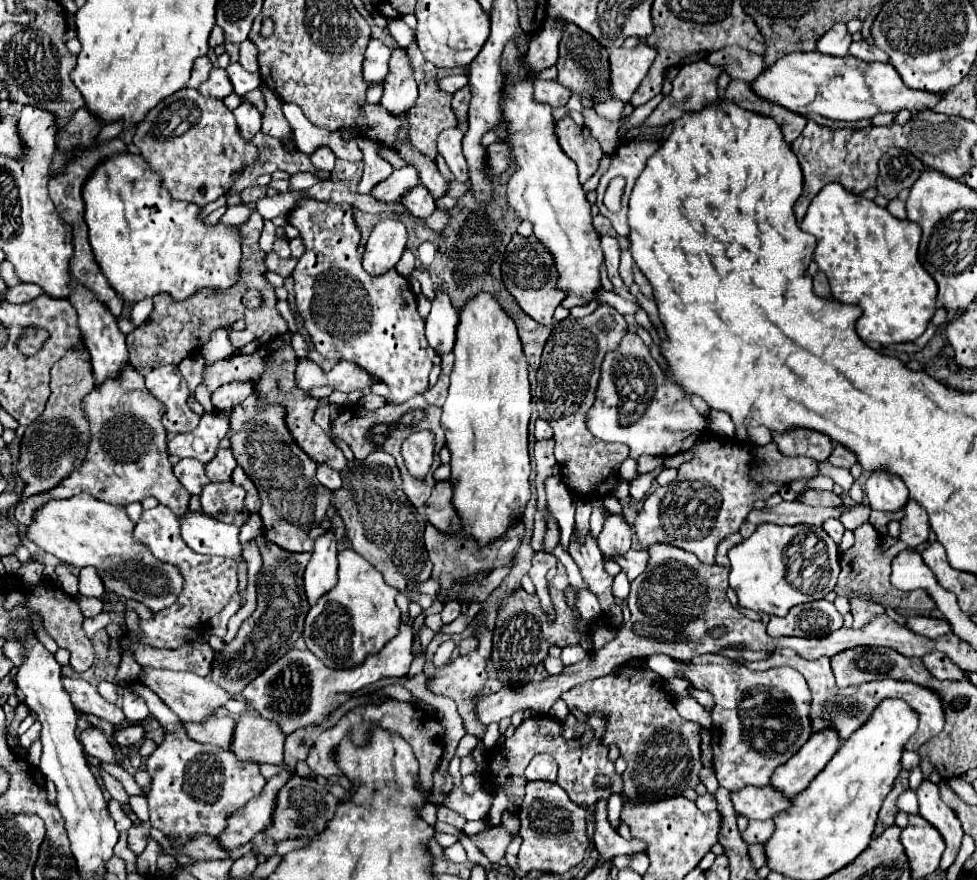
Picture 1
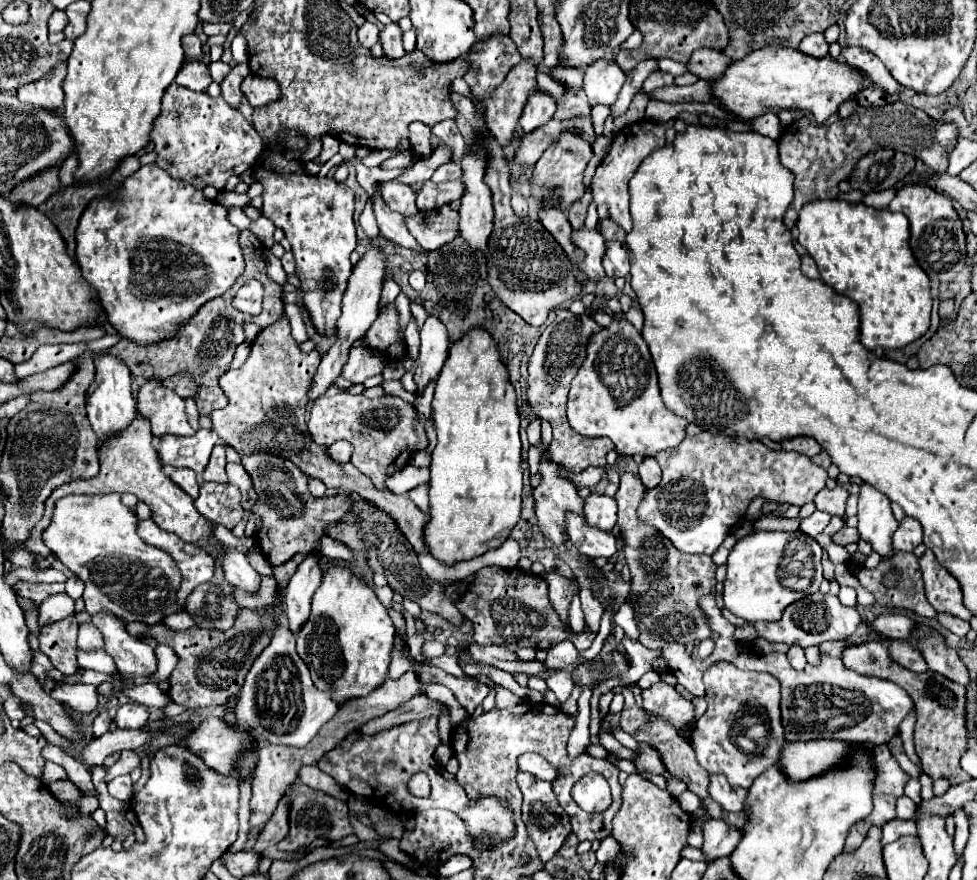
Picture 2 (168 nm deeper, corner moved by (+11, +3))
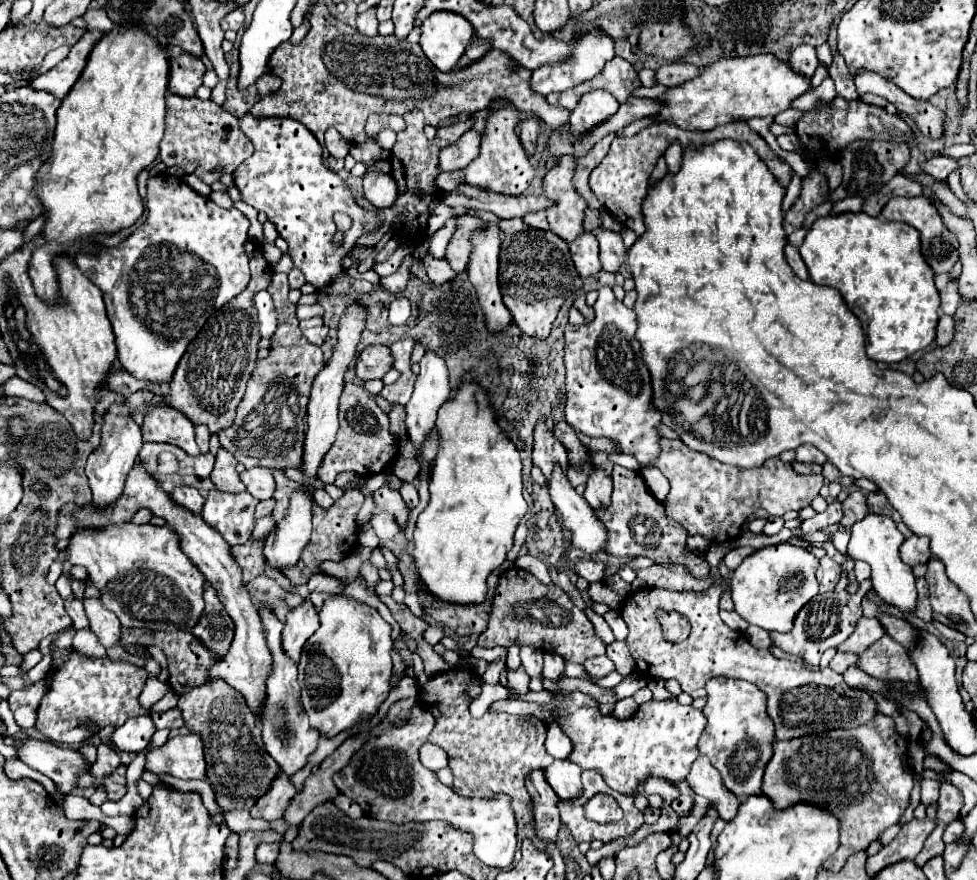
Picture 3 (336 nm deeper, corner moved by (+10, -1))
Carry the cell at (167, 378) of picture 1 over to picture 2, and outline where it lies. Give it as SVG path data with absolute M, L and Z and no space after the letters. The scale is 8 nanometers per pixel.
M149 380L141 386L137 394L137 412L151 422L153 436L195 434L187 422L185 400L155 380Z

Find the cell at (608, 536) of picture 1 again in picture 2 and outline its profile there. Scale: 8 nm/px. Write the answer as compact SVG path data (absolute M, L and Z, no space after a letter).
M591 492L585 498L583 512L585 512L591 526L597 526L605 532L611 532L617 522L617 502L613 498L609 498L607 494Z

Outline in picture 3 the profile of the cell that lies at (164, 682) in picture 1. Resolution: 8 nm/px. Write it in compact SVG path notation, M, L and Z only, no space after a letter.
M84 598L84 608L86 608L86 616L90 620L90 630L96 634L98 642L104 648L112 648L112 646L122 646L120 644L120 620L116 618L116 614L108 612L102 602L98 598Z

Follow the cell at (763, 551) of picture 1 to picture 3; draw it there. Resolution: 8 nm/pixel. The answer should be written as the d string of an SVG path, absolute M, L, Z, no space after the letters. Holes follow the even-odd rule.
M790 542L766 546L752 552L734 570L734 588L732 588L734 610L748 624L756 624L764 630L788 632L792 628L798 610L818 594L816 580L818 564L820 560L810 550L794 546ZM806 574L810 574L810 578L806 578Z

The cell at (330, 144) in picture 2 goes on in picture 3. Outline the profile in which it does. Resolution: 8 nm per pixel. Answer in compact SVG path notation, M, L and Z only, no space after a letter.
M326 130L326 150L334 158L346 158L348 156L348 142L344 142L338 134L338 130Z

